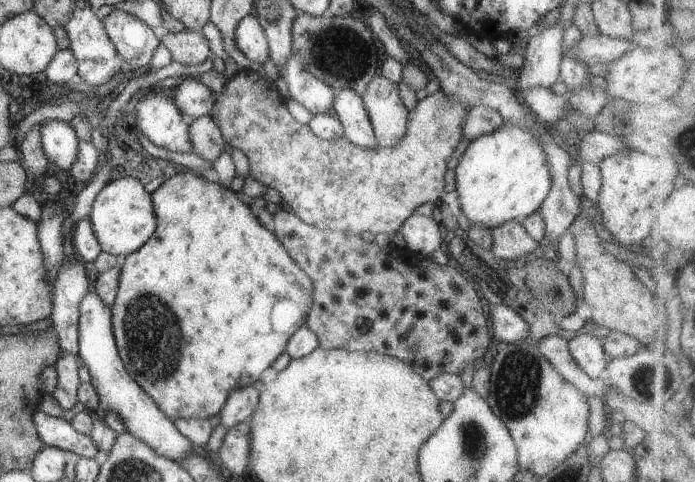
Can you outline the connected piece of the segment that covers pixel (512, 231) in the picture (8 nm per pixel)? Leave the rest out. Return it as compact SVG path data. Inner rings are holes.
M519 220L505 222L491 231L493 236L491 250L494 256L511 264L520 256L534 252L539 245L539 242L526 232Z

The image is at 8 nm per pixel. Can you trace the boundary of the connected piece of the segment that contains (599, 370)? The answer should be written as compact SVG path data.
M582 333L567 341L570 354L577 365L593 379L603 378L610 358L603 349L603 340L594 335Z

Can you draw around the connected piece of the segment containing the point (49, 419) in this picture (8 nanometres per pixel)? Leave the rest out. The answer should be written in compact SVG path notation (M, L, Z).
M37 409L33 421L46 446L70 451L87 459L94 459L98 454L99 450L90 436L80 434L71 422L62 417L53 417Z

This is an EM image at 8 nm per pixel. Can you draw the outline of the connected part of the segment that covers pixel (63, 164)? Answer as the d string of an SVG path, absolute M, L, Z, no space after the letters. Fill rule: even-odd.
M45 121L41 129L41 145L48 162L68 172L76 162L79 140L74 128L62 121Z

